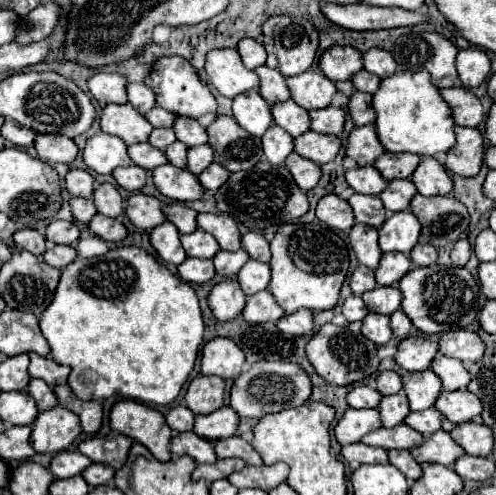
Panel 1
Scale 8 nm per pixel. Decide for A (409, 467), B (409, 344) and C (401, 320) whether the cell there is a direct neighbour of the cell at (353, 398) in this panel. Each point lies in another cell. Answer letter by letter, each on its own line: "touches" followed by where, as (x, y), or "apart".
A: apart
B: apart
C: apart

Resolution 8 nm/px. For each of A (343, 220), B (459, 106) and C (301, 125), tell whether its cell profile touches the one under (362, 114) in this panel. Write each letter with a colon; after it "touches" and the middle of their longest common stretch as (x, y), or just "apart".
A: apart
B: apart
C: apart

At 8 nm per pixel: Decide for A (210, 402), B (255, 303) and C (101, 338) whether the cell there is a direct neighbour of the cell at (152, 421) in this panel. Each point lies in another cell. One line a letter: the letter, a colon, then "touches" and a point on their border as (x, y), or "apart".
A: apart
B: apart
C: touches (137, 400)

